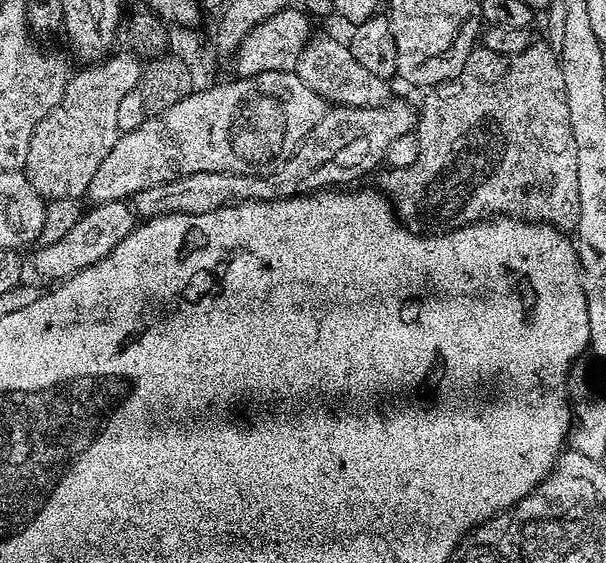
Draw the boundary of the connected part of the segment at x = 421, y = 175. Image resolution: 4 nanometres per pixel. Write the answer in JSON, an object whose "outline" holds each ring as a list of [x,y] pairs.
{"outline":[[[532,43],[521,54],[502,55],[491,53],[483,47],[477,48],[466,59],[462,71],[454,79],[433,85],[427,90],[428,98],[424,106],[419,106],[418,120],[414,134],[418,143],[418,157],[407,169],[395,169],[380,177],[379,188],[390,192],[390,200],[397,217],[409,227],[432,225],[428,227],[459,227],[471,225],[474,221],[483,221],[493,215],[518,217],[526,221],[535,221],[545,225],[554,225],[561,231],[568,231],[580,218],[580,200],[578,199],[578,147],[574,147],[574,131],[570,127],[570,107],[566,107],[566,83],[562,79],[557,54],[552,53],[544,43]]]}

